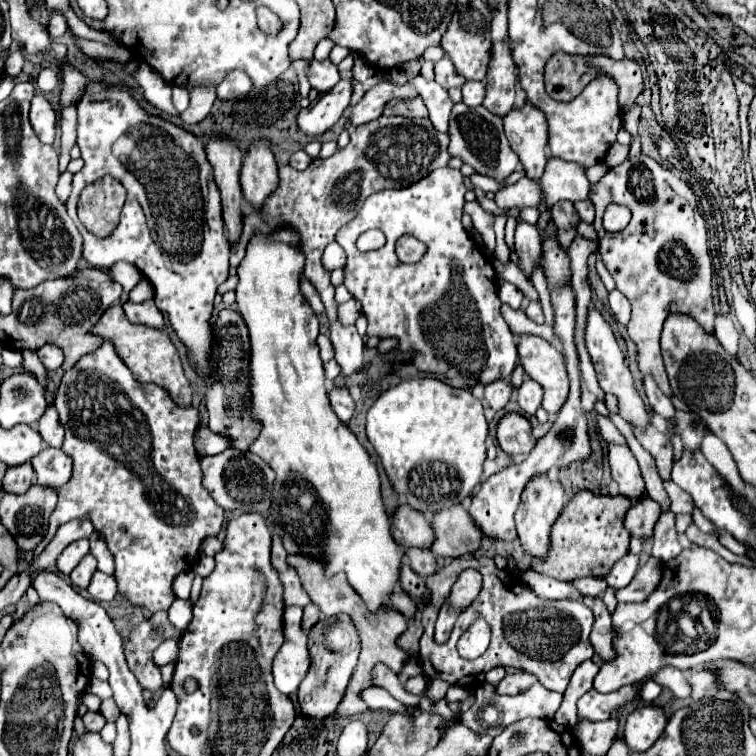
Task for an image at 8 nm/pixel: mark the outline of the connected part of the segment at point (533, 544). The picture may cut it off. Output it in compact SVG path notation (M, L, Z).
M537 476L537 480L529 482L529 488L525 488L525 496L521 496L521 508L517 512L517 532L521 540L523 552L527 552L533 558L545 558L551 548L549 532L559 514L565 508L563 488L553 476Z

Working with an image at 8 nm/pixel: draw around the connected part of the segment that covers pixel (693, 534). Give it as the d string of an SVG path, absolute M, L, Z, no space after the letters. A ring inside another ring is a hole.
M695 524L689 526L687 538L689 538L693 544L701 546L701 548L709 548L709 550L717 552L719 556L723 556L723 558L729 560L729 562L739 562L739 564L745 564L745 566L753 566L753 562L751 562L747 556L737 556L737 554L729 552L725 546L719 544L719 540L717 540L715 534L705 534L705 532L701 532L699 528L695 528Z

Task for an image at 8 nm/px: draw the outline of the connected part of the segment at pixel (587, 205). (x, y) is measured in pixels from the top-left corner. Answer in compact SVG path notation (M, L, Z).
M589 198L575 202L574 207L582 221L593 224L595 219L595 209Z

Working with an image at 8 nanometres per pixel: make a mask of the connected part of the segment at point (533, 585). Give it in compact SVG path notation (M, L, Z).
M531 568L520 575L520 580L541 598L549 598L549 600L555 600L555 598L559 598L559 600L561 598L577 598L579 600L581 598L581 594L569 582L559 582L559 580L543 576Z

